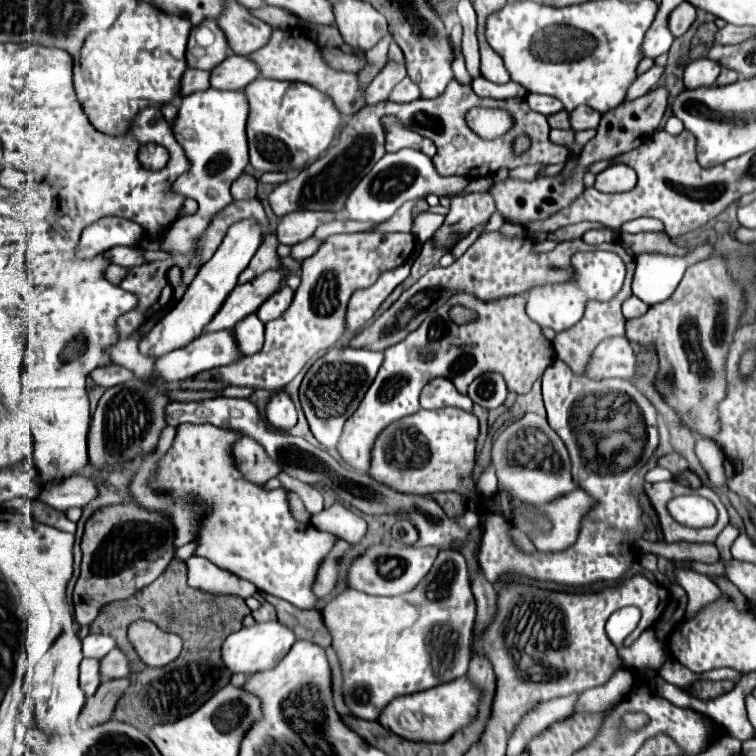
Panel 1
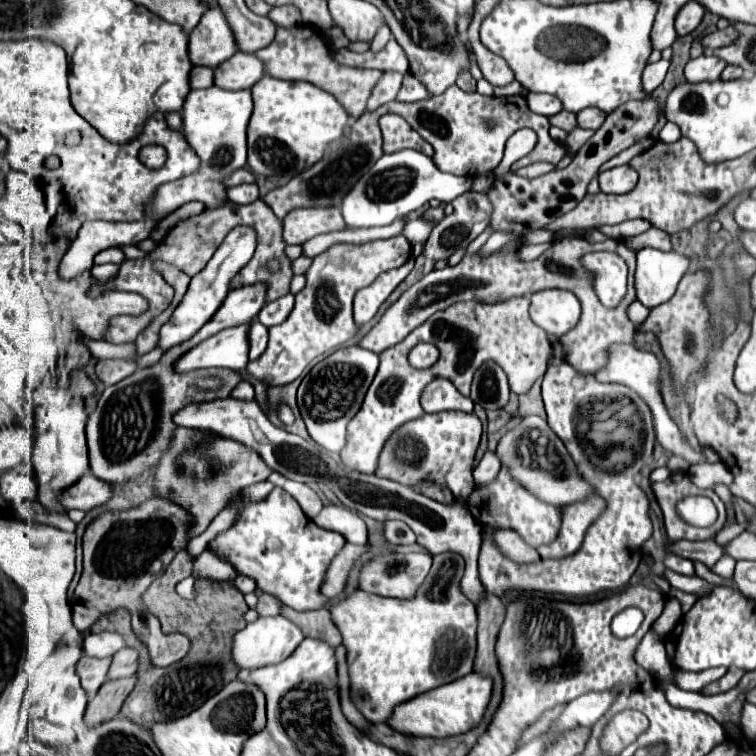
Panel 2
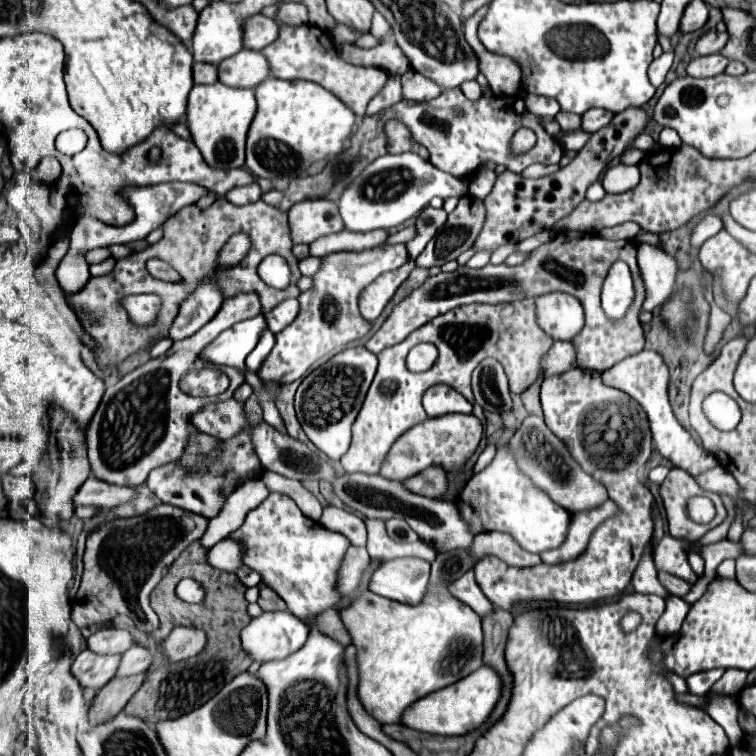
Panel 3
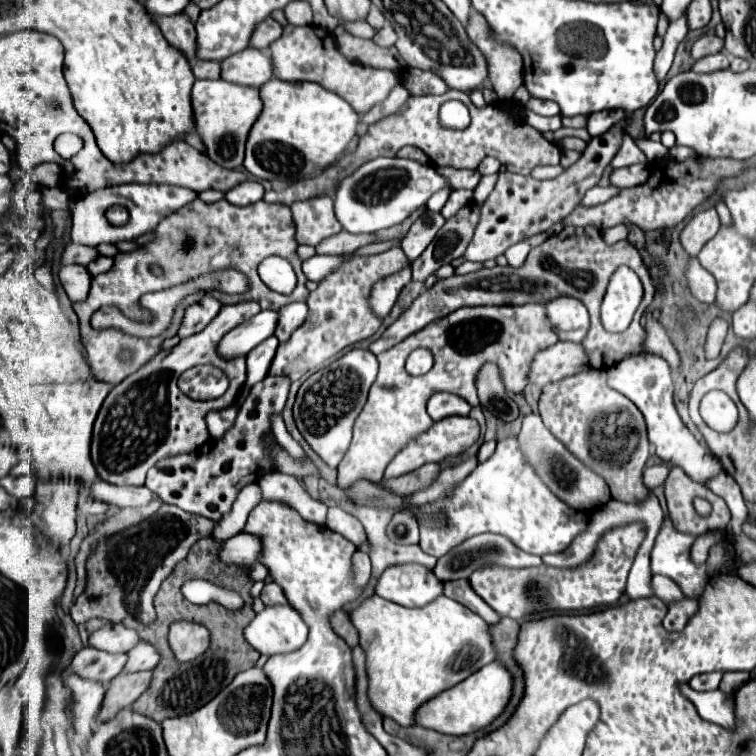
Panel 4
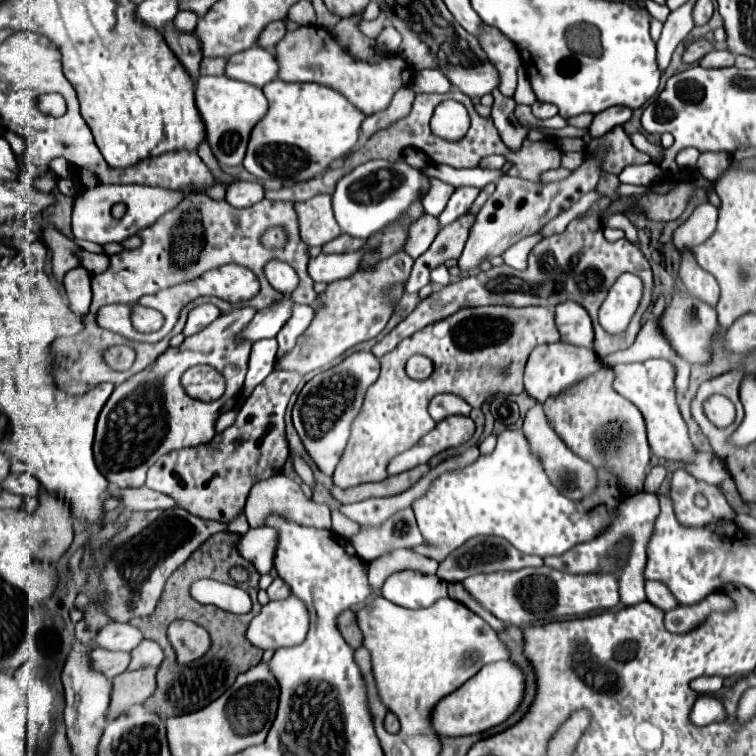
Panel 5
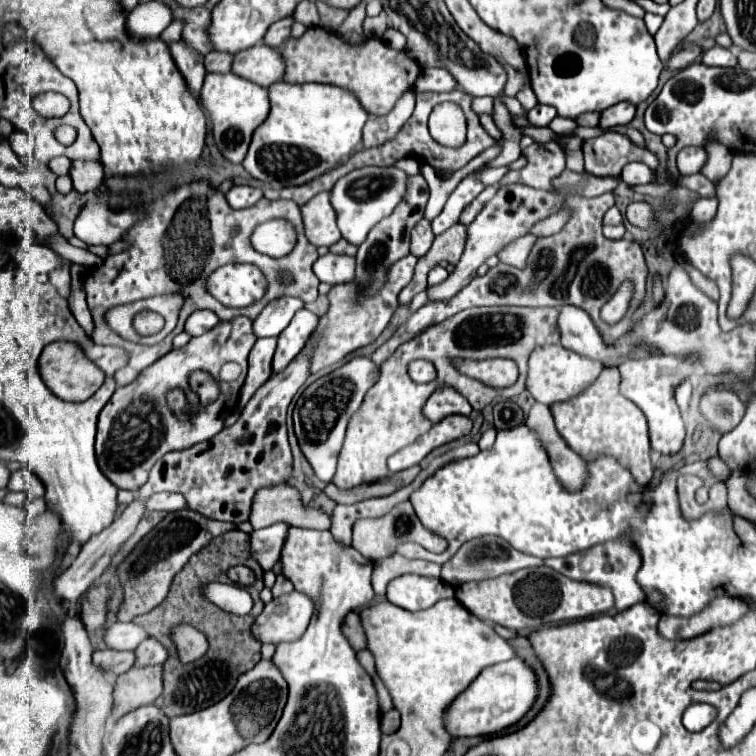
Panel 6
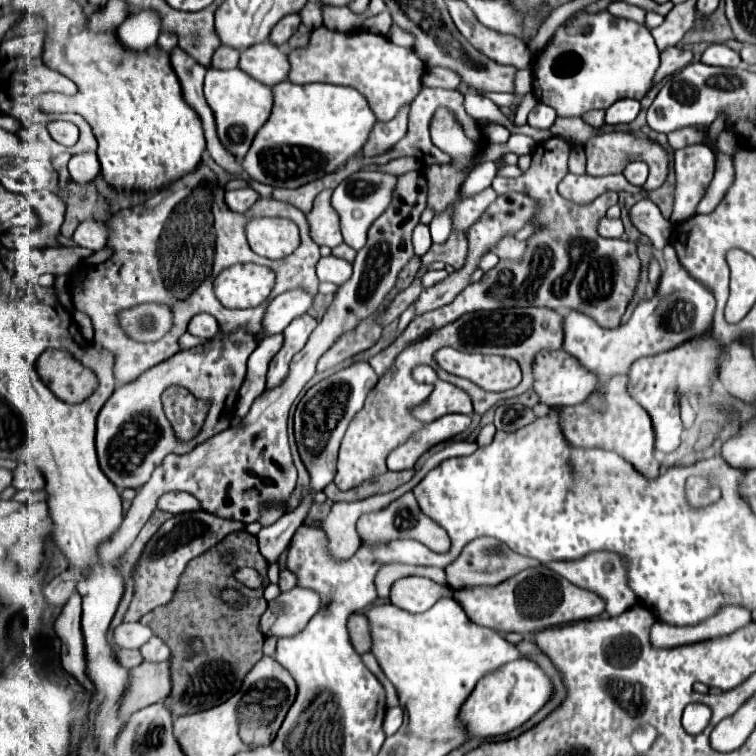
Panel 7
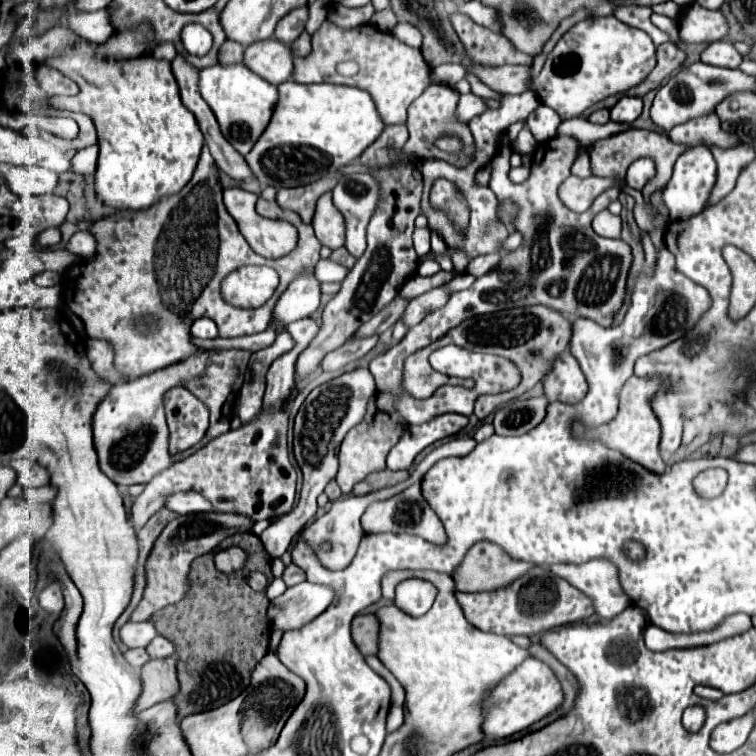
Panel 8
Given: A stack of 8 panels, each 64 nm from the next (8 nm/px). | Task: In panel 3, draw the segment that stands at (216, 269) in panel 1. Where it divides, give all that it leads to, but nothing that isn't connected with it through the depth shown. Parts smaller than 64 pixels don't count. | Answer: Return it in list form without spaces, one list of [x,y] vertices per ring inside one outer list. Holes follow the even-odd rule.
[[[234,234],[228,244],[222,248],[220,252],[220,266],[222,268],[230,268],[230,266],[236,266],[248,252],[250,248],[250,240],[246,234]],[[206,280],[200,284],[200,288],[188,296],[188,300],[184,300],[180,314],[176,316],[172,328],[170,328],[170,336],[174,342],[176,340],[184,340],[192,334],[196,334],[204,324],[208,324],[216,312],[220,310],[224,298],[218,292],[216,284]]]

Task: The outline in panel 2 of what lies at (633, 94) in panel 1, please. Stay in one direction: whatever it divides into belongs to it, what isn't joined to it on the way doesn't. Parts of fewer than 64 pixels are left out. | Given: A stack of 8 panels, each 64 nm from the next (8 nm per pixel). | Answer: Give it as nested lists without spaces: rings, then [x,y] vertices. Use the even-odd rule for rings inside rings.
[[[660,60],[660,62],[654,62],[654,64],[648,64],[646,70],[644,70],[644,84],[648,88],[648,92],[656,90],[662,82],[664,82],[664,76],[668,72],[668,66],[670,66],[670,60]]]

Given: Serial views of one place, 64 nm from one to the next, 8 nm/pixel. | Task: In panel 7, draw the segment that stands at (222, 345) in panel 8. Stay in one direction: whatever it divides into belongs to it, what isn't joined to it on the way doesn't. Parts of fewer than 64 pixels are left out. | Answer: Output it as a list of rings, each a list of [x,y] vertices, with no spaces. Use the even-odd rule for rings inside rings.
[[[186,332],[181,336],[179,342],[182,348],[190,349],[190,348],[196,348],[201,345],[205,345],[206,343],[208,343],[208,340],[195,337],[191,335],[189,332]]]

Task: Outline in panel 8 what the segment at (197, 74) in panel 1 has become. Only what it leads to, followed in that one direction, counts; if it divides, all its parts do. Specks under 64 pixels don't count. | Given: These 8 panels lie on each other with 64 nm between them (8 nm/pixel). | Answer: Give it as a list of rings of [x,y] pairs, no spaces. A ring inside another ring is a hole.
[[[226,40],[220,48],[220,64],[236,64],[244,60],[244,46],[234,40]]]

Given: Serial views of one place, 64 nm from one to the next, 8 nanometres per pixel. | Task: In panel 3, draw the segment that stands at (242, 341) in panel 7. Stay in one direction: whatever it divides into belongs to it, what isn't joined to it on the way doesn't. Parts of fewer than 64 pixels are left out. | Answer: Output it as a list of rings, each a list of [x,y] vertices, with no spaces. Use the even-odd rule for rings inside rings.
[[[242,294],[230,300],[224,300],[218,314],[198,334],[192,334],[190,338],[184,338],[182,342],[174,342],[174,346],[164,356],[144,362],[136,370],[122,376],[116,384],[108,386],[86,430],[88,460],[90,460],[90,468],[94,476],[118,486],[140,486],[144,484],[152,468],[178,460],[186,452],[190,436],[200,432],[190,422],[190,418],[208,404],[218,404],[232,398],[236,388],[244,384],[246,378],[244,378],[244,372],[238,368],[216,366],[230,376],[230,388],[224,394],[218,394],[214,398],[188,396],[178,388],[178,380],[190,370],[212,366],[208,360],[200,358],[200,352],[214,338],[218,338],[218,334],[222,334],[224,330],[232,328],[234,324],[242,320],[258,316],[260,312],[262,308],[256,294]]]

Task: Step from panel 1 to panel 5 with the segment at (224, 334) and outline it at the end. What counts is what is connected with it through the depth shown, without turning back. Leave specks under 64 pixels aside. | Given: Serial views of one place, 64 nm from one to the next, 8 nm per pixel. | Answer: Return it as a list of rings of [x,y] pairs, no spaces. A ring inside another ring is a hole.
[[[284,296],[278,304],[272,304],[262,312],[256,312],[246,332],[242,332],[242,338],[250,342],[258,342],[262,338],[276,338],[276,334],[292,316],[292,308],[294,308],[294,302],[290,300],[290,296]]]

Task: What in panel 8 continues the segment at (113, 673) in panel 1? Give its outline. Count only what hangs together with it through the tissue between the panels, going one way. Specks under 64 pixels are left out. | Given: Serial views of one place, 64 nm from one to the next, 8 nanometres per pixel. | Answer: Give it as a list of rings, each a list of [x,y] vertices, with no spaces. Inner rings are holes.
[[[156,636],[146,648],[148,648],[152,658],[168,658],[168,656],[172,656],[176,652],[174,644],[164,636]]]

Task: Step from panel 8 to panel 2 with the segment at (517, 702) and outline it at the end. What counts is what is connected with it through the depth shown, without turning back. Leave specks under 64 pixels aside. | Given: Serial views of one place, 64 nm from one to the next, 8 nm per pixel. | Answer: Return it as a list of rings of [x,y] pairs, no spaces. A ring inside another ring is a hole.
[[[470,672],[468,676],[458,678],[456,682],[444,684],[442,688],[434,688],[430,692],[424,692],[422,696],[416,696],[414,700],[408,700],[406,704],[396,706],[388,724],[396,730],[402,730],[402,734],[432,736],[432,738],[448,738],[454,734],[468,732],[470,728],[480,724],[490,704],[492,688],[494,684],[490,676],[480,672]]]

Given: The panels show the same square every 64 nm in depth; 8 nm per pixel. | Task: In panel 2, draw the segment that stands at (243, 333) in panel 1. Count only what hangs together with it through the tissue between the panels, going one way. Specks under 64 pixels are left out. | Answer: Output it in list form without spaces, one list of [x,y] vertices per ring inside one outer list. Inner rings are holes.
[[[254,320],[252,324],[254,324],[254,332],[250,336],[250,362],[258,360],[268,346],[268,328],[262,326],[258,320]]]

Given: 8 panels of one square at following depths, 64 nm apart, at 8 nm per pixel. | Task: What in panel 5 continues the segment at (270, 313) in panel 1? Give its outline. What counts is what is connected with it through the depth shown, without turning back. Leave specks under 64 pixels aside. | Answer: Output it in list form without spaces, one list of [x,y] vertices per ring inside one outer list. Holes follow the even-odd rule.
[[[296,304],[294,312],[290,316],[290,320],[284,324],[282,332],[278,332],[276,340],[278,340],[278,354],[276,358],[284,358],[298,342],[298,338],[306,332],[306,328],[310,326],[310,322],[314,320],[314,310],[310,306],[304,304]]]

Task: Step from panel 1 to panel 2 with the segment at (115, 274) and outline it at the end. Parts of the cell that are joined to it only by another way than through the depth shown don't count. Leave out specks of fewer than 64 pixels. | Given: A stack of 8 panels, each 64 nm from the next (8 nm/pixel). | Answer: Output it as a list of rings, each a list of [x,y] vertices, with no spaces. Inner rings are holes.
[[[102,264],[102,266],[92,268],[94,278],[100,278],[100,280],[110,280],[116,272],[118,272],[118,264]]]

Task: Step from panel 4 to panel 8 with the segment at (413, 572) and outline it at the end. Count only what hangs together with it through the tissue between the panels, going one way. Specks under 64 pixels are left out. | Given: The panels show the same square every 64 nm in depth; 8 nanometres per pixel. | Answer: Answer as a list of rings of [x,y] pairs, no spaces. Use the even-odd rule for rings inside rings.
[[[404,580],[396,588],[396,606],[410,614],[422,616],[426,614],[436,598],[436,588],[426,580]]]

